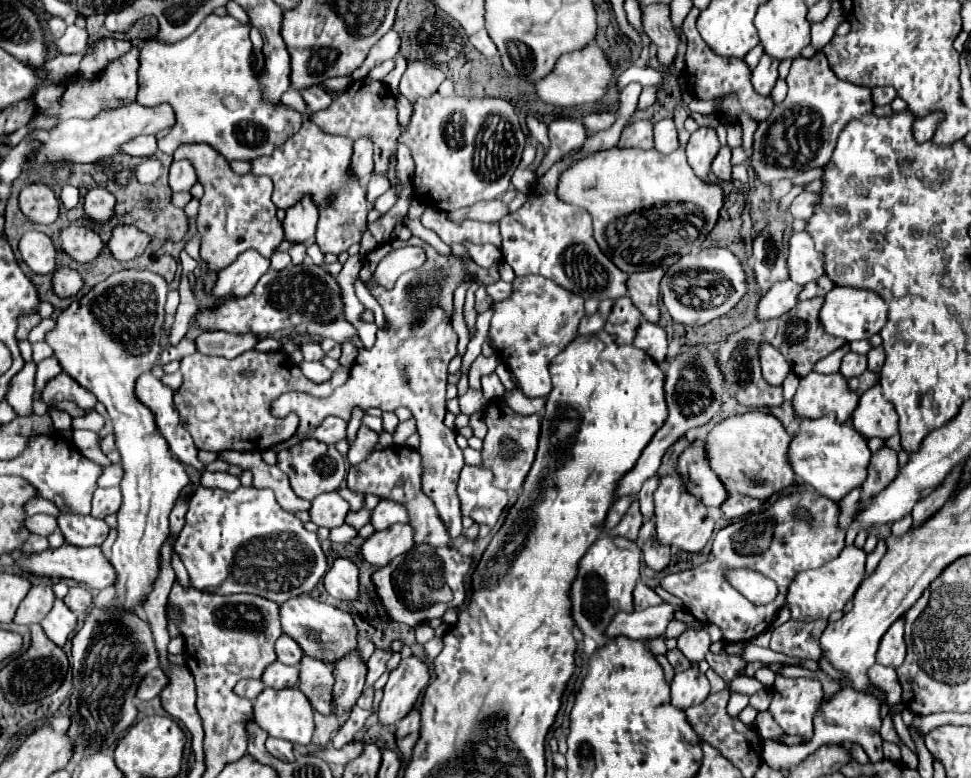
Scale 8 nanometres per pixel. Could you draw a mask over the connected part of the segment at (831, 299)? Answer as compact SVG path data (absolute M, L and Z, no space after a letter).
M833 287L833 291L825 297L825 303L819 311L819 321L823 325L823 331L833 335L833 337L841 337L847 343L851 341L859 341L859 339L869 339L871 335L879 333L887 321L887 305L885 301L873 293L873 291L865 291L865 289L845 289L845 287Z

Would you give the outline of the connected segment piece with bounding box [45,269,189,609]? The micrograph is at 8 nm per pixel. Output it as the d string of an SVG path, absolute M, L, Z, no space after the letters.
M127 269L113 273L105 281L97 283L89 293L75 299L67 309L63 309L55 321L55 327L45 335L47 345L53 349L61 369L69 373L81 387L91 391L107 409L109 419L113 423L115 445L121 455L123 479L121 479L121 495L123 503L117 511L117 529L119 537L111 549L111 563L117 571L117 603L123 609L131 609L133 603L139 603L149 591L151 583L159 575L159 549L169 535L169 513L181 495L183 487L189 483L189 475L183 463L171 455L169 445L161 431L157 429L155 415L137 399L135 395L135 381L141 373L151 371L157 363L161 351L161 327L165 317L165 297L167 297L167 283L163 277L151 271L137 271Z

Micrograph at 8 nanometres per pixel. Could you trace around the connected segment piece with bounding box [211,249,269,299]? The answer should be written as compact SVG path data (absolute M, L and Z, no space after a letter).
M249 249L241 253L237 261L231 263L227 269L219 271L211 295L215 299L247 297L267 269L269 269L269 259L263 259L261 255Z

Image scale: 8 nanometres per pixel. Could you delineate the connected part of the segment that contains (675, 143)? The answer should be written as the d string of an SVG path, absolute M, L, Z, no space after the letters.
M663 119L663 121L655 123L655 149L659 153L667 155L679 147L681 147L681 143L679 143L677 127L675 127L673 119Z

